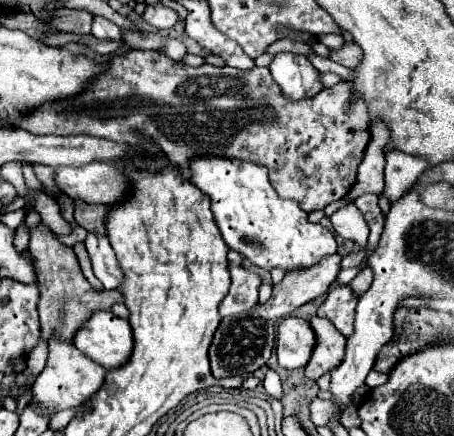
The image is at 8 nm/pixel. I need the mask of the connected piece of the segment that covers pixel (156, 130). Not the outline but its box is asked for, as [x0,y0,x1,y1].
[20,49,370,211]

